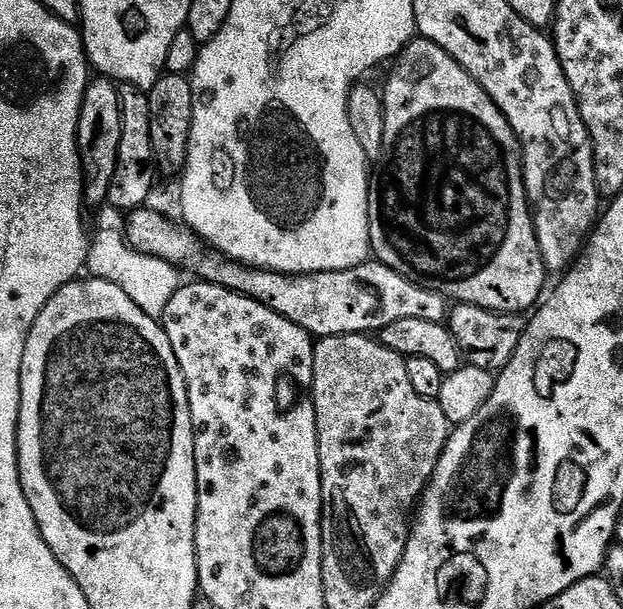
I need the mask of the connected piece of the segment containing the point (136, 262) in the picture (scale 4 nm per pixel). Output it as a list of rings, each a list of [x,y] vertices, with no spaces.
[[[104,229],[97,237],[91,238],[88,247],[87,272],[97,281],[114,283],[114,287],[122,287],[146,315],[163,318],[170,299],[180,290],[182,278],[175,264],[163,261],[154,255],[146,255],[128,244],[128,238],[123,232],[116,229]]]

